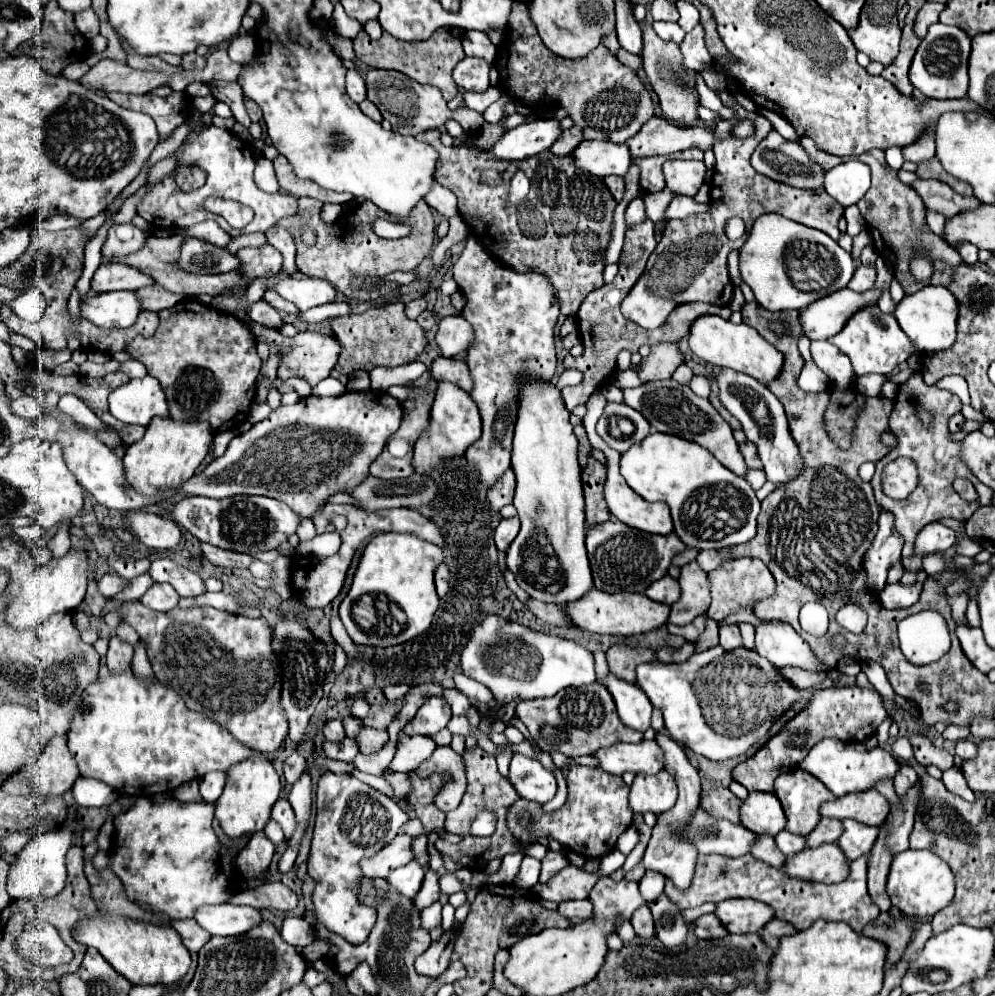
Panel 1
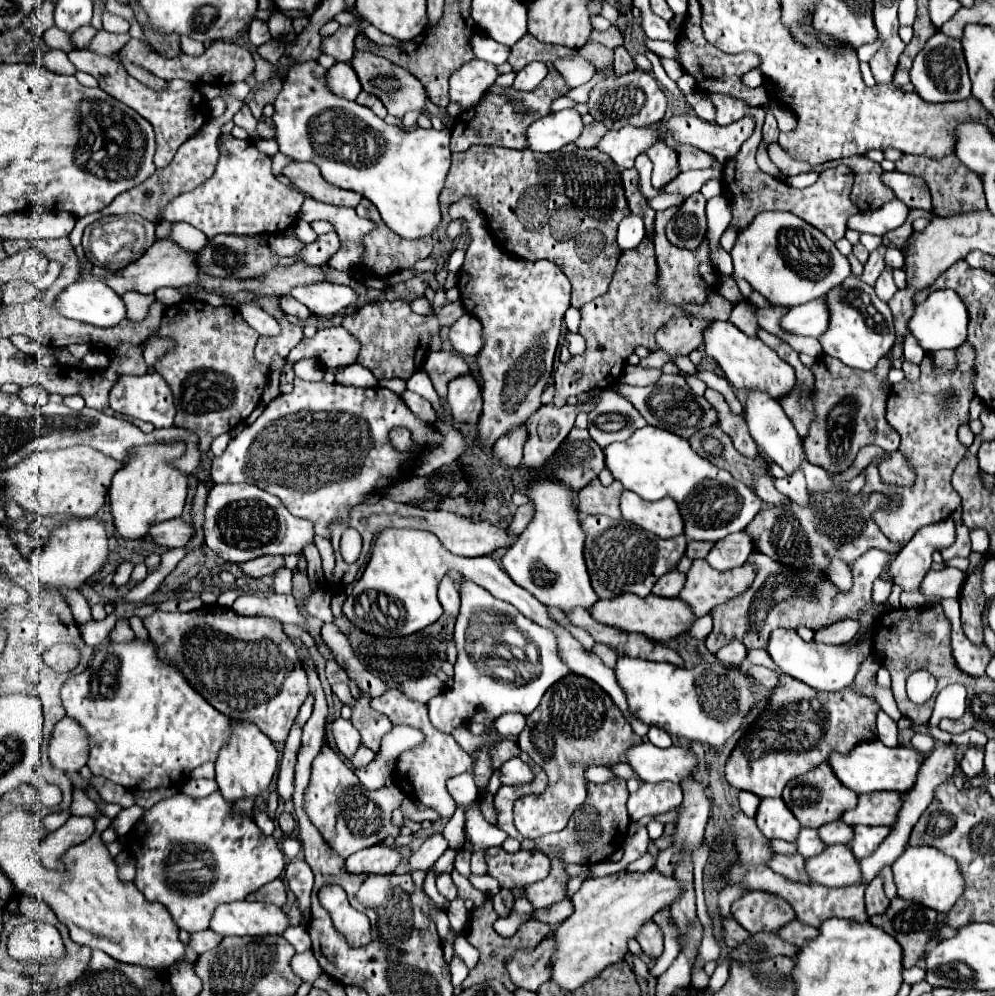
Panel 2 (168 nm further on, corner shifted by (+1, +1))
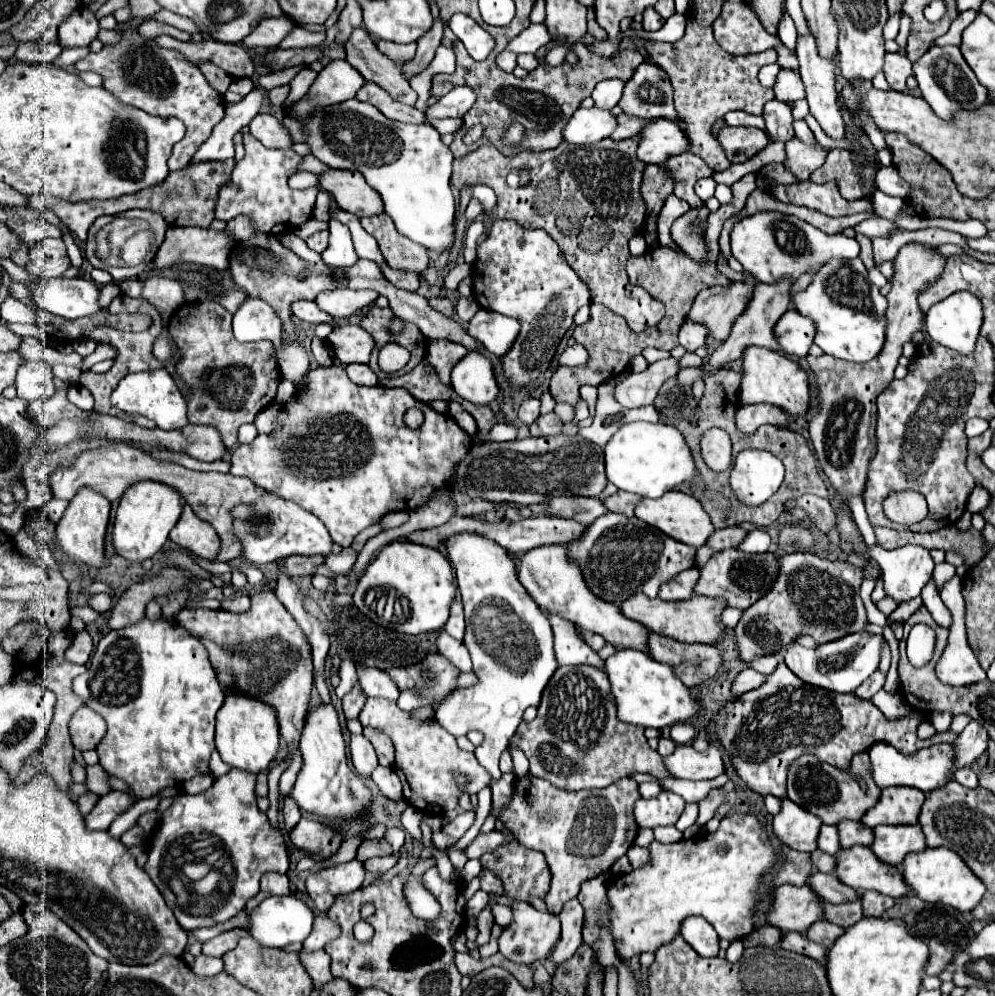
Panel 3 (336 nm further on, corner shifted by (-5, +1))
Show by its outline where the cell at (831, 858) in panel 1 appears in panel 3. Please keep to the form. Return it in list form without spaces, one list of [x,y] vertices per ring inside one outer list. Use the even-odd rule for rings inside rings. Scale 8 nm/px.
[[[856,845],[852,849],[840,849],[836,853],[834,873],[844,885],[860,893],[872,889],[894,899],[910,893],[908,885],[900,875],[900,869],[880,863],[876,855],[870,853],[870,849],[864,845]]]

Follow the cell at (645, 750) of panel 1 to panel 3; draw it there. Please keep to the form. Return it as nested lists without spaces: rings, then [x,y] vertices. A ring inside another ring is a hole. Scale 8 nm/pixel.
[[[676,745],[674,753],[664,759],[664,767],[672,777],[690,781],[714,779],[724,773],[724,761],[712,745],[704,753],[698,753],[692,745]]]

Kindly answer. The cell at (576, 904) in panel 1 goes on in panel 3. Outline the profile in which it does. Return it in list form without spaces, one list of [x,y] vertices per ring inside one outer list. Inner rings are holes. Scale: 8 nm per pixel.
[[[514,899],[514,919],[502,931],[502,935],[498,939],[498,945],[500,945],[500,953],[508,961],[532,965],[532,963],[544,959],[552,951],[558,937],[560,937],[560,919],[558,919],[558,915],[552,915],[548,911],[538,911],[532,905],[528,905],[528,903],[524,905],[524,901]]]

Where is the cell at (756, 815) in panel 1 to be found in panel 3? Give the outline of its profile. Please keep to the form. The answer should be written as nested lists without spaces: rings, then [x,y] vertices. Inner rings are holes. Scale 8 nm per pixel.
[[[784,799],[780,813],[776,813],[772,819],[772,833],[784,845],[810,853],[818,847],[816,837],[818,837],[820,825],[822,825],[822,821],[816,815],[812,815],[812,813],[800,809],[796,803]]]

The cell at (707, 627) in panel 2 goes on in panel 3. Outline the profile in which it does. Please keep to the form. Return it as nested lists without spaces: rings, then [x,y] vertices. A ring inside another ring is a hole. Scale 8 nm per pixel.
[[[724,609],[724,613],[722,613],[722,625],[726,625],[726,629],[732,629],[738,621],[740,621],[740,615],[742,615],[742,611],[740,609]]]

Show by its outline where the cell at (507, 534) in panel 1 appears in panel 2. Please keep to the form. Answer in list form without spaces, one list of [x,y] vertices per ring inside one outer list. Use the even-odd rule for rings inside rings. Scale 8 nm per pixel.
[[[532,503],[520,505],[520,507],[516,509],[516,513],[514,513],[512,523],[510,523],[510,527],[508,527],[508,529],[514,529],[514,533],[518,533],[518,535],[520,535],[520,533],[530,525],[532,517],[534,517],[534,505],[532,505]]]

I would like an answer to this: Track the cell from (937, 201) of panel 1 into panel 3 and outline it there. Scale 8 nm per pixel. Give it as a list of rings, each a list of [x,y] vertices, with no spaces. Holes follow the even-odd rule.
[[[882,167],[876,173],[876,187],[892,197],[900,197],[900,199],[908,199],[908,193],[912,189],[912,185],[908,185],[908,181],[904,181],[898,173],[896,167]]]

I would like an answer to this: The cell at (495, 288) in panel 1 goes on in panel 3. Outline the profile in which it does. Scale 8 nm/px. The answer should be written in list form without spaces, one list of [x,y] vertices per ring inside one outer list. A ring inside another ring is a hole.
[[[474,185],[470,191],[484,207],[484,215],[488,215],[492,225],[488,237],[478,245],[478,257],[472,265],[472,295],[480,307],[520,321],[522,327],[512,349],[502,355],[502,371],[510,387],[522,389],[546,373],[560,339],[572,325],[574,313],[590,303],[590,293],[548,233],[522,229],[516,221],[494,219],[494,191],[486,185]]]

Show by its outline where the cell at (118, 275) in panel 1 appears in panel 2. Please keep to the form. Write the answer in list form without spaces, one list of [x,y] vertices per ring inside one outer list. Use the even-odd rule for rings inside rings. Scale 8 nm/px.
[[[156,239],[154,245],[134,265],[128,265],[126,269],[122,269],[116,275],[112,275],[110,279],[106,279],[106,285],[110,289],[114,289],[118,295],[122,295],[126,291],[138,291],[144,295],[152,295],[160,287],[174,287],[178,291],[190,291],[190,287],[194,287],[198,281],[198,273],[200,273],[200,269],[198,269],[194,251],[182,249],[172,239]]]

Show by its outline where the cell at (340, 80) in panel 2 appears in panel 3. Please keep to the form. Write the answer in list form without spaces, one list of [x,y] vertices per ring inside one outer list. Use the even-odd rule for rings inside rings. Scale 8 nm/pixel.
[[[330,61],[316,77],[312,87],[308,89],[306,97],[296,101],[286,115],[298,115],[298,117],[310,117],[316,109],[342,103],[348,99],[354,99],[360,87],[364,85],[364,77],[352,69],[346,61]],[[316,107],[316,109],[312,109]]]

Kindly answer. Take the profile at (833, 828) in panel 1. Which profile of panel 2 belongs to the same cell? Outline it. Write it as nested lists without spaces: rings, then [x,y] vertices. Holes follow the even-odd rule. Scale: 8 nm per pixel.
[[[832,821],[826,823],[818,829],[818,833],[822,835],[822,841],[826,845],[836,845],[836,843],[848,843],[854,837],[854,829],[850,825],[846,825],[844,821]]]

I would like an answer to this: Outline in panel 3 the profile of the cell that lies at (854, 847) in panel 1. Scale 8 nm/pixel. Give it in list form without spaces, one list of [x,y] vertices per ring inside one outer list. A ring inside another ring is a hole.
[[[878,825],[874,827],[874,841],[870,849],[880,861],[888,865],[900,865],[906,853],[926,849],[922,827],[920,825]]]

